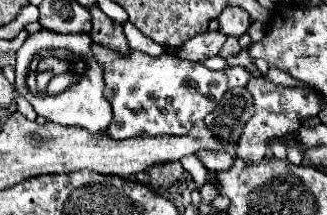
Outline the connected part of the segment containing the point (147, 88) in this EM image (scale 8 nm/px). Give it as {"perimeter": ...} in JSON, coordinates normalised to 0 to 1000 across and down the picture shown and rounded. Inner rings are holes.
{"perimeter":[[[281,209],[287,265],[318,312],[324,460],[349,507],[349,553],[318,609],[349,647],[385,647],[428,619],[453,628],[563,628],[581,591],[654,516],[661,479],[697,423],[697,367],[685,330],[642,330],[618,293],[557,284],[514,247],[489,265],[453,265],[428,237],[398,237],[391,265]]]}

